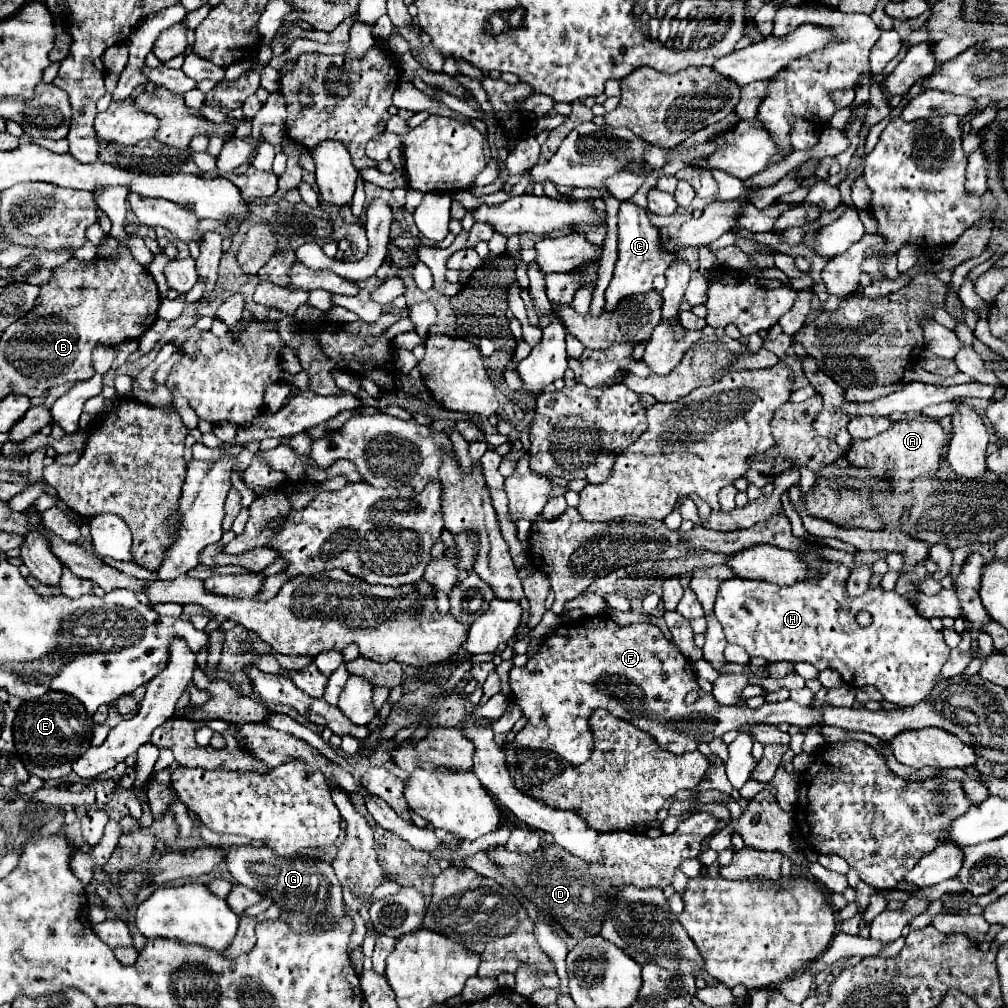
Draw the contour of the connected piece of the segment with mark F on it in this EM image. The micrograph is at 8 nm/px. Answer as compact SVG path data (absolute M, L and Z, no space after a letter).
M608 615L562 623L554 631L554 635L542 643L540 651L528 659L524 667L510 669L510 689L514 703L520 705L522 715L528 719L526 727L516 735L514 747L554 751L572 765L582 765L584 761L590 759L590 753L594 749L594 737L588 723L588 715L592 715L596 709L606 709L610 711L610 715L618 719L632 721L636 729L642 729L646 735L654 737L660 749L678 755L690 753L698 749L700 743L710 743L714 737L722 737L726 731L740 729L744 725L788 723L800 729L822 725L822 715L818 713L818 709L812 709L810 705L802 707L790 699L782 703L764 703L760 709L754 711L742 705L724 707L716 703L710 693L700 691L700 697L694 703L686 703L686 695L698 689L690 661L684 659L684 655L662 635L662 631L656 625L648 623L618 625Z

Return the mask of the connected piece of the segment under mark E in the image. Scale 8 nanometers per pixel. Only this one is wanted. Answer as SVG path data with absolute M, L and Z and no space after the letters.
M48 693L40 699L34 701L24 701L20 709L16 711L14 719L14 743L16 743L16 753L22 757L22 763L28 767L30 775L36 775L40 779L60 779L72 771L72 761L82 755L90 747L92 739L92 727L90 727L90 715L82 707L76 697L68 697L66 693Z

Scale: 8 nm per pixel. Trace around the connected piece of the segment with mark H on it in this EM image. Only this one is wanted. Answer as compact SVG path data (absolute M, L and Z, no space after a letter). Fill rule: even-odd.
M812 549L800 555L806 555L806 561L814 567L826 567L828 573L822 579L790 587L750 579L722 581L714 615L724 629L726 641L744 647L750 657L764 657L768 663L804 661L820 671L838 671L850 687L872 685L894 705L912 707L926 699L950 655L942 631L932 629L930 621L918 615L916 607L894 591L884 593L880 587L870 587L864 597L850 597L846 593L846 565L822 559ZM860 611L872 615L868 627L856 623Z

